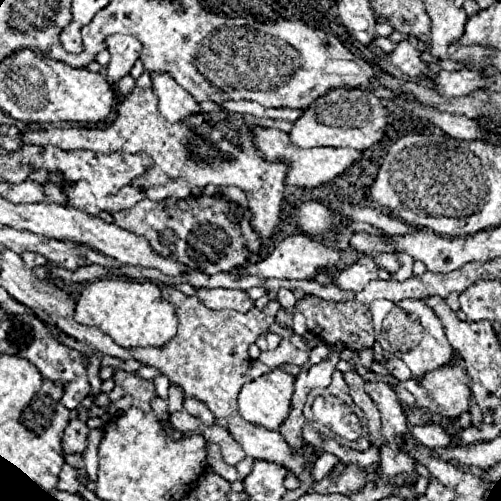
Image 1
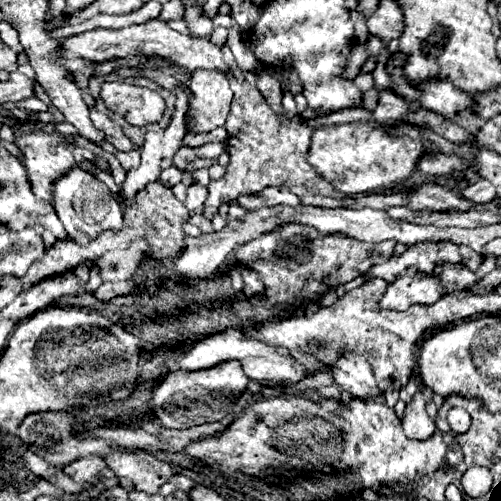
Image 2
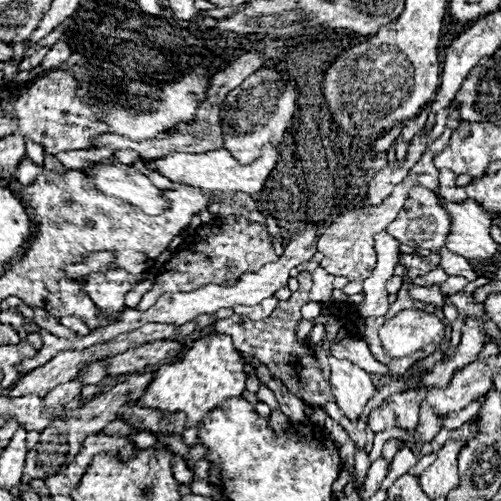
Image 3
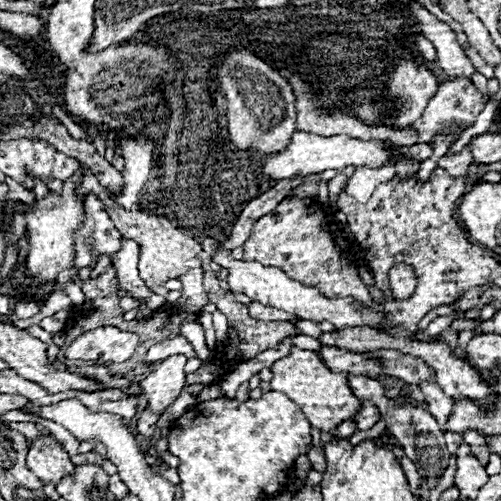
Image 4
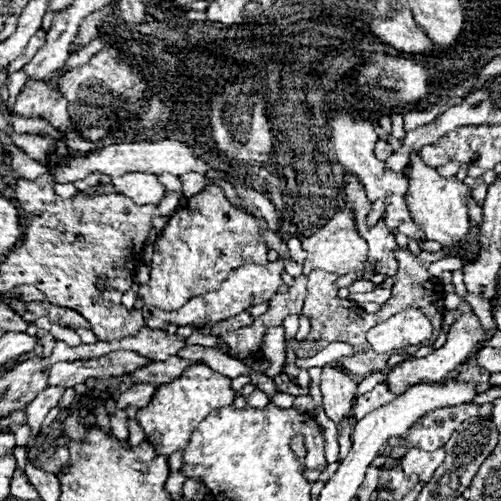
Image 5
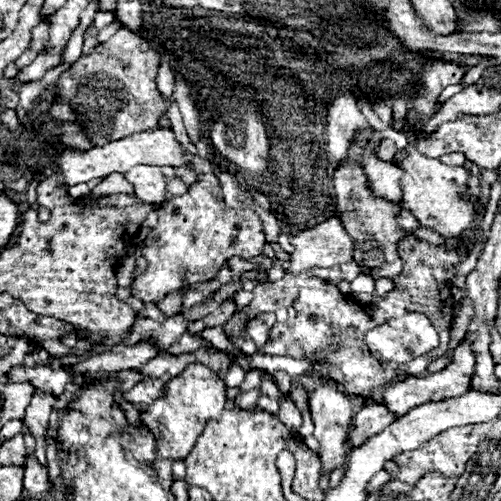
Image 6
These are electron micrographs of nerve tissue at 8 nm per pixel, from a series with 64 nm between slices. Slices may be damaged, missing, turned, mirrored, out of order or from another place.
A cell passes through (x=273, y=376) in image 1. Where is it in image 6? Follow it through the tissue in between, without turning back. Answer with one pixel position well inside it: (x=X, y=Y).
(x=332, y=413)

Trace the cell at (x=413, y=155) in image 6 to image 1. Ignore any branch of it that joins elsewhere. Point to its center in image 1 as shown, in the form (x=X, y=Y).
(x=446, y=391)

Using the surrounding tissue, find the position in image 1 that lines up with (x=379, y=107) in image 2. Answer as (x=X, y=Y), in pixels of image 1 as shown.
(x=98, y=361)

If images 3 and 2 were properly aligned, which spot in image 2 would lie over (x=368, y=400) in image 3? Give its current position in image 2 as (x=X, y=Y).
(x=206, y=69)

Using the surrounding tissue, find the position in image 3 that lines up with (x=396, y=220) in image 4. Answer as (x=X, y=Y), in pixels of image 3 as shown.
(x=106, y=230)

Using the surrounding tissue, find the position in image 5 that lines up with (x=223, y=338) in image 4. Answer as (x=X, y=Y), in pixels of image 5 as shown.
(x=286, y=347)

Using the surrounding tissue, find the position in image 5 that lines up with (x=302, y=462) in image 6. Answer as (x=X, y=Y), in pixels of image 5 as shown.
(x=312, y=440)

